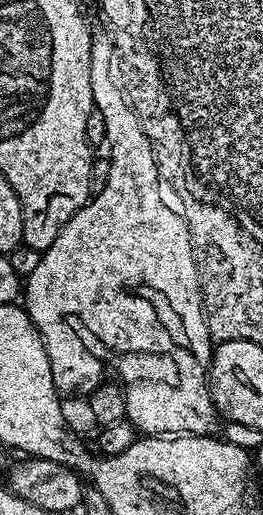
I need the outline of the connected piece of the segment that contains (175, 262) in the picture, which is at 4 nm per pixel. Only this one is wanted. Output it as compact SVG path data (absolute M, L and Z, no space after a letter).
M99 32L93 34L91 44L91 96L95 109L106 118L106 138L110 148L107 159L110 162L110 175L107 179L107 188L98 195L90 197L73 219L66 224L55 236L55 244L47 248L40 255L37 267L29 274L29 279L23 282L23 308L29 313L29 319L35 324L35 328L41 333L41 339L45 345L45 351L51 364L51 376L55 380L55 388L58 394L68 396L76 390L82 390L85 396L92 394L95 385L93 379L93 366L89 361L93 354L113 354L113 366L117 369L116 377L125 391L125 416L142 435L145 436L180 436L183 434L196 434L198 436L209 436L219 423L217 406L213 403L213 397L209 391L209 360L213 356L214 343L209 336L209 325L205 322L205 307L201 300L201 280L197 269L197 259L193 253L191 231L184 217L177 214L161 199L161 190L157 187L159 175L157 173L157 158L153 155L153 144L145 135L145 128L141 119L137 117L136 109L125 97L125 91L118 79L115 77L115 51L112 37L108 33Z

